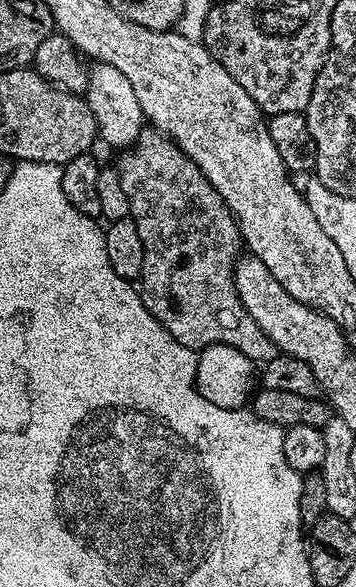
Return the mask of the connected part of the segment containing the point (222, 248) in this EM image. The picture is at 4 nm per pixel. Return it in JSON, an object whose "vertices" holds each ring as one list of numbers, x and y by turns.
{"vertices":[[154,127,144,128,135,144,117,162,121,187,129,195,130,217,137,223,137,235,145,247,145,263,141,274,143,305,185,347,196,351,207,345,237,347,253,363,266,363,280,356,279,348,253,323,235,290,235,262,241,256,239,222,229,211,205,175,175,146,171,138]]}

